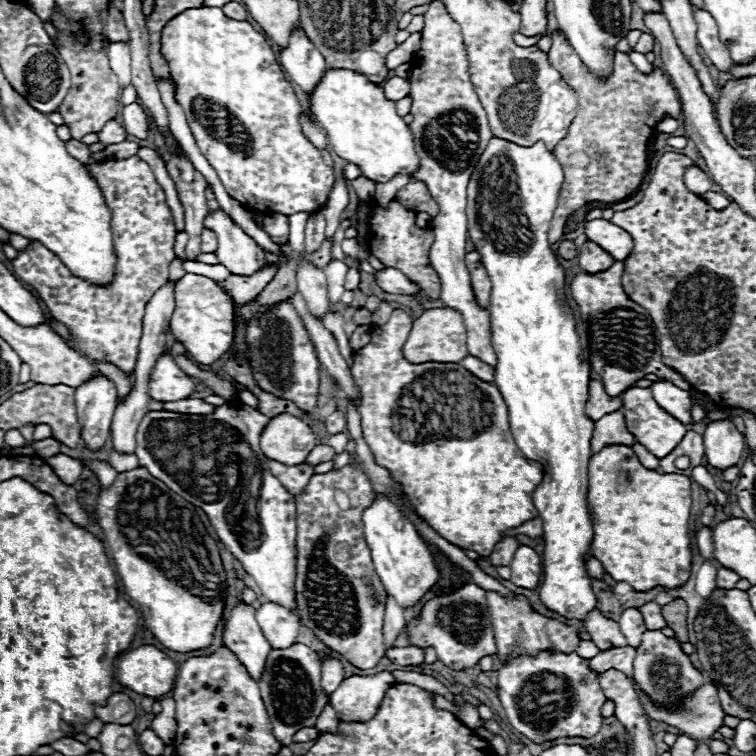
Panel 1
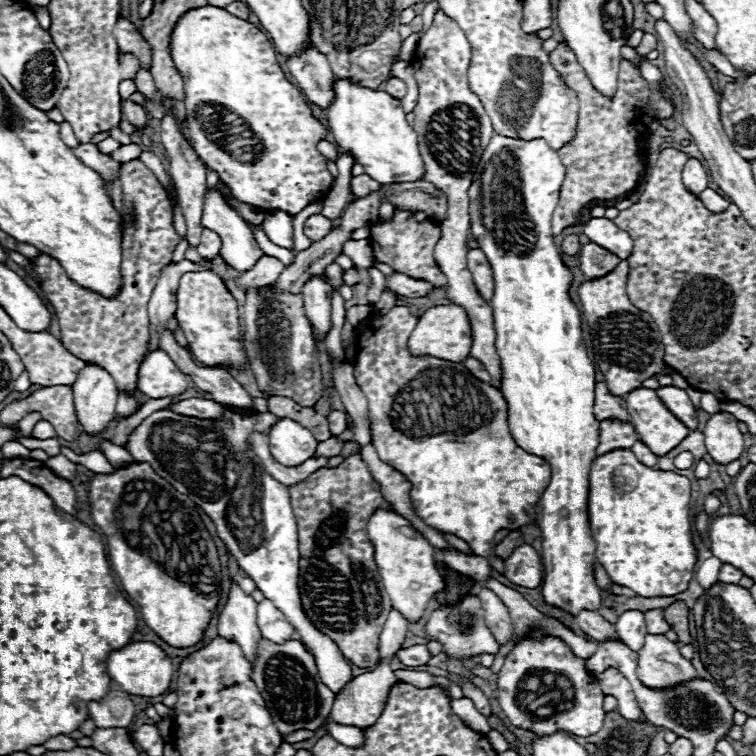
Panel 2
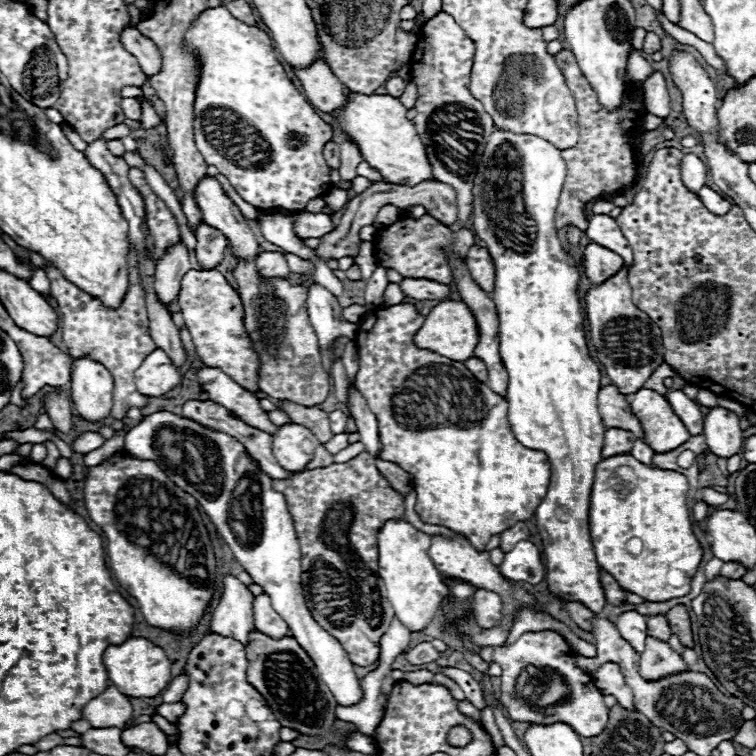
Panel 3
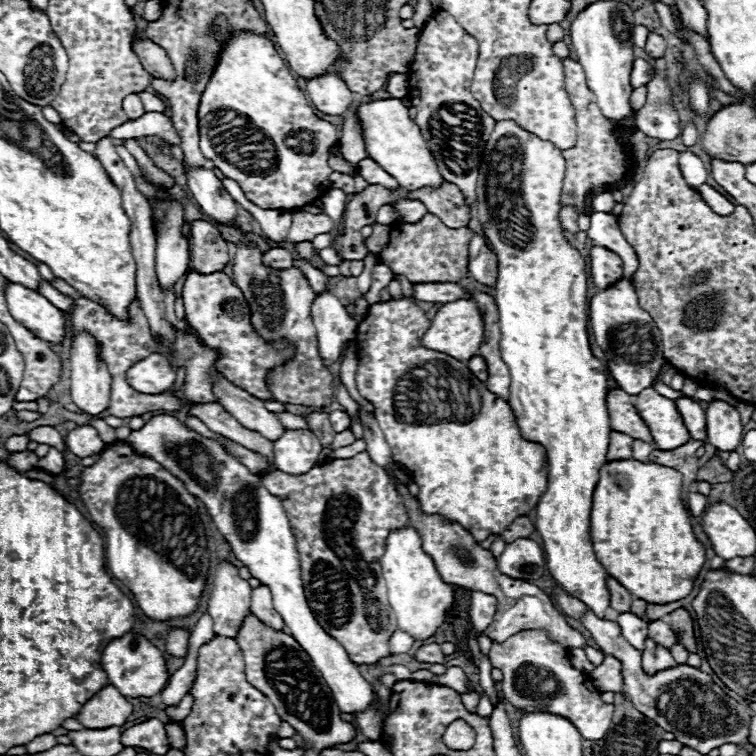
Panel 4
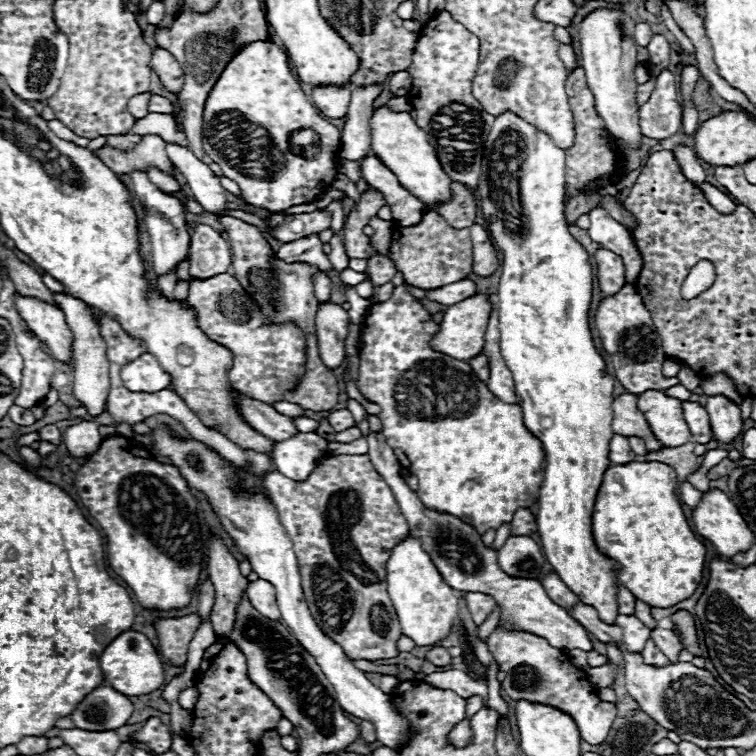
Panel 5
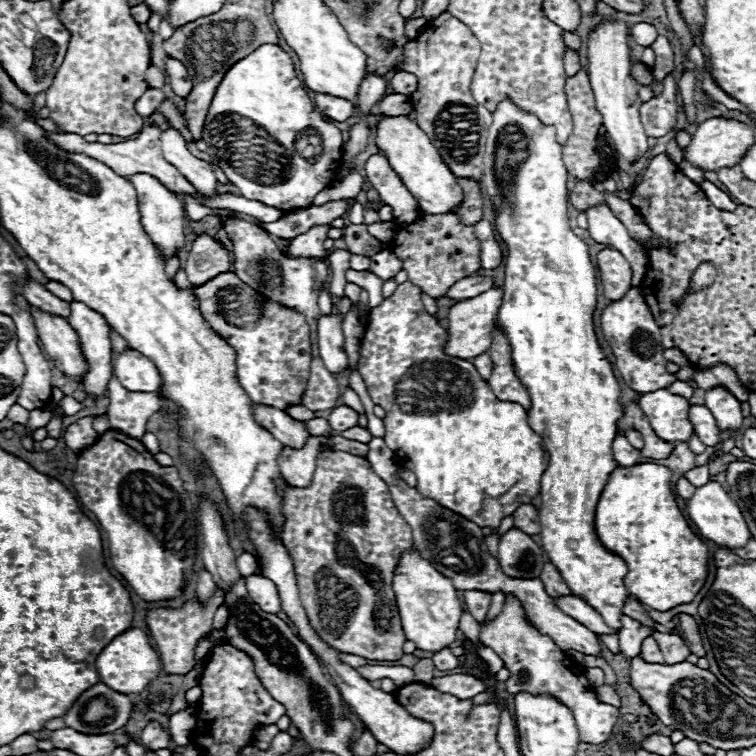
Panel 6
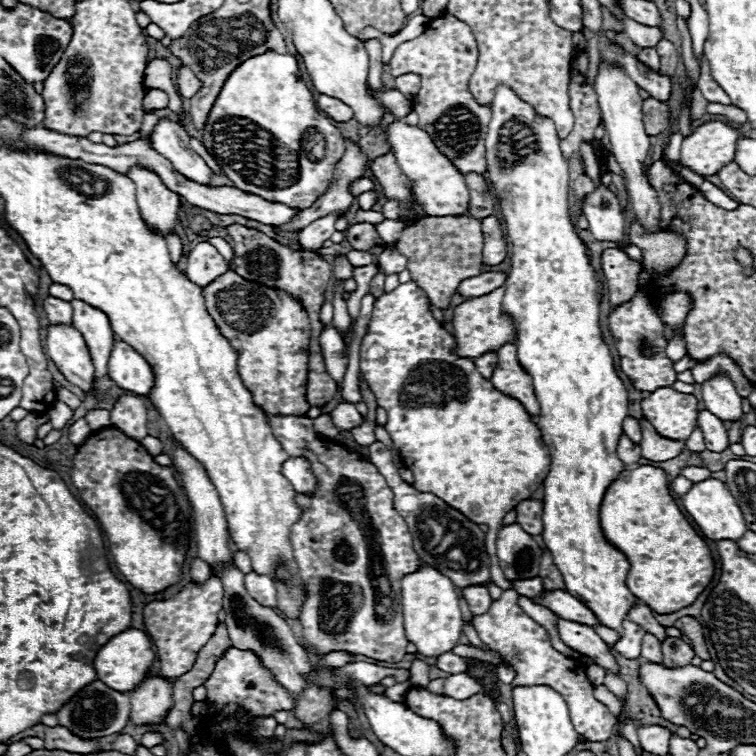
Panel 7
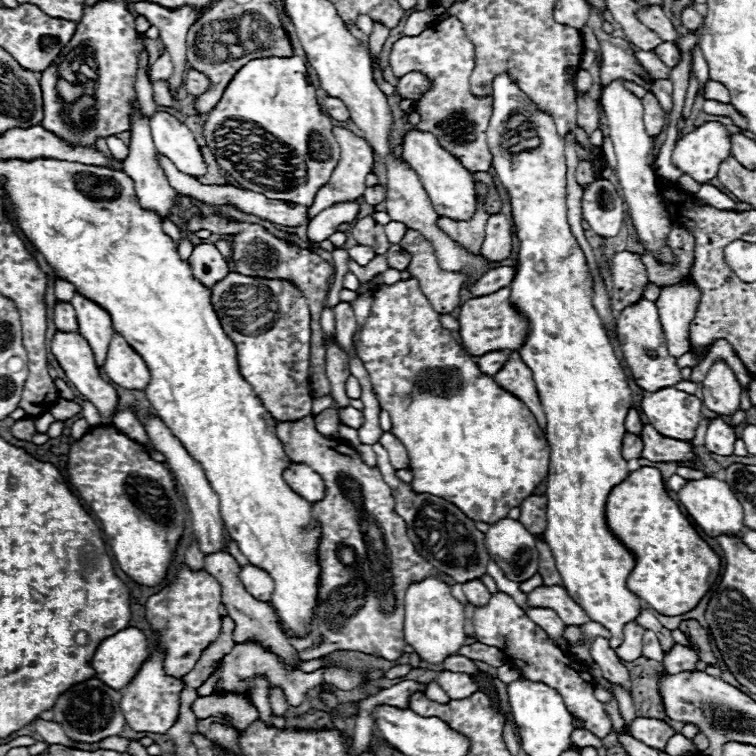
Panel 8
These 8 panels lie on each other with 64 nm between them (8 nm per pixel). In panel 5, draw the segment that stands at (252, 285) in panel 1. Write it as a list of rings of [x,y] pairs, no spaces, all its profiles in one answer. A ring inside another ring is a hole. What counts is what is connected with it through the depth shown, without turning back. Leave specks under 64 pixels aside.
[[[318,234],[310,236],[310,238],[302,238],[296,240],[292,244],[284,244],[278,250],[274,250],[272,254],[276,260],[284,260],[284,262],[306,262],[312,266],[318,266],[322,272],[330,272],[334,270],[328,256],[322,252],[322,242],[318,240]]]

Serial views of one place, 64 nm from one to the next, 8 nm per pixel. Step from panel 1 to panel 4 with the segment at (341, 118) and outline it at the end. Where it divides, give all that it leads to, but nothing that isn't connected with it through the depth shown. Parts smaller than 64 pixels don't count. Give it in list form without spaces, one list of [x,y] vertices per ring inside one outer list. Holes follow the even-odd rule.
[[[398,98],[362,102],[356,110],[356,116],[360,124],[364,124],[364,144],[368,158],[382,166],[392,178],[396,178],[402,188],[416,190],[422,186],[440,186],[444,182],[438,174],[430,148],[420,134],[420,128],[414,124],[414,120],[410,120],[408,108]]]

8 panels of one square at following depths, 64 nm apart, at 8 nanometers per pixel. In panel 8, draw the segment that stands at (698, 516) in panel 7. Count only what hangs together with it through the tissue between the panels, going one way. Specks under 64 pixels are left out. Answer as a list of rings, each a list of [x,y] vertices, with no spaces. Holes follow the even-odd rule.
[[[702,478],[702,480],[688,480],[688,484],[678,492],[680,504],[692,516],[692,520],[702,528],[702,532],[710,538],[718,538],[722,534],[736,536],[744,528],[744,510],[742,504],[736,500],[730,486],[718,478]]]

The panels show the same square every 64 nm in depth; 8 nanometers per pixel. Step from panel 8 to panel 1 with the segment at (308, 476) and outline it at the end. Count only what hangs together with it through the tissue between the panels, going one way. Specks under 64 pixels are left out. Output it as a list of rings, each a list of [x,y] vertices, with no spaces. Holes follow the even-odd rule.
[[[288,412],[270,418],[260,436],[262,452],[270,460],[288,466],[302,464],[314,446],[316,436],[310,426]]]

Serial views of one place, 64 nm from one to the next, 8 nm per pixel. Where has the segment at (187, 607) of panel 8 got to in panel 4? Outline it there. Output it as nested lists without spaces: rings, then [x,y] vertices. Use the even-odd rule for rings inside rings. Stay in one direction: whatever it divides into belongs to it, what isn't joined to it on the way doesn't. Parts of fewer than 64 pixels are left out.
[[[172,630],[168,634],[168,640],[166,640],[166,652],[172,654],[172,656],[184,656],[186,654],[186,646],[188,646],[188,632],[186,630]]]

